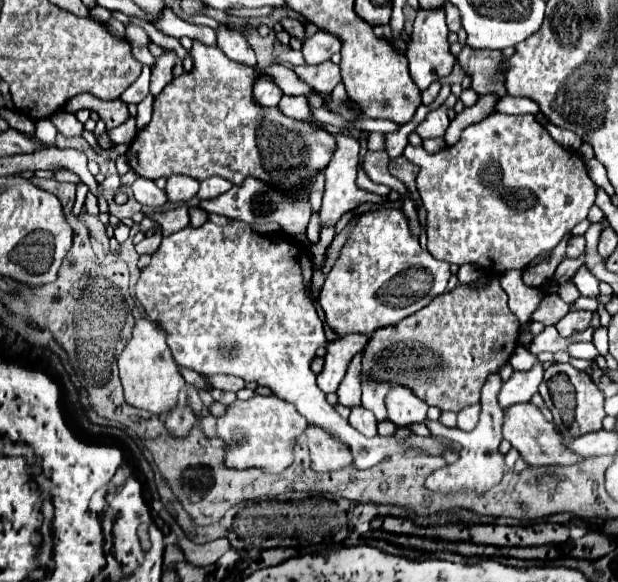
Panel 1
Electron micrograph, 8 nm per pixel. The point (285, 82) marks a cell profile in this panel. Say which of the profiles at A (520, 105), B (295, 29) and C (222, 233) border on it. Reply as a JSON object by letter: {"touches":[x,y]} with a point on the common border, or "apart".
{"A":"apart","B":"apart","C":"apart"}

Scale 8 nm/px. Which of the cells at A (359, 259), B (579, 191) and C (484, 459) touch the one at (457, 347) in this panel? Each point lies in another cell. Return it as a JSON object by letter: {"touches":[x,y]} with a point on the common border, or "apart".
{"A":{"touches":[409,315]},"B":{"touches":[494,271]},"C":{"touches":[483,384]}}

